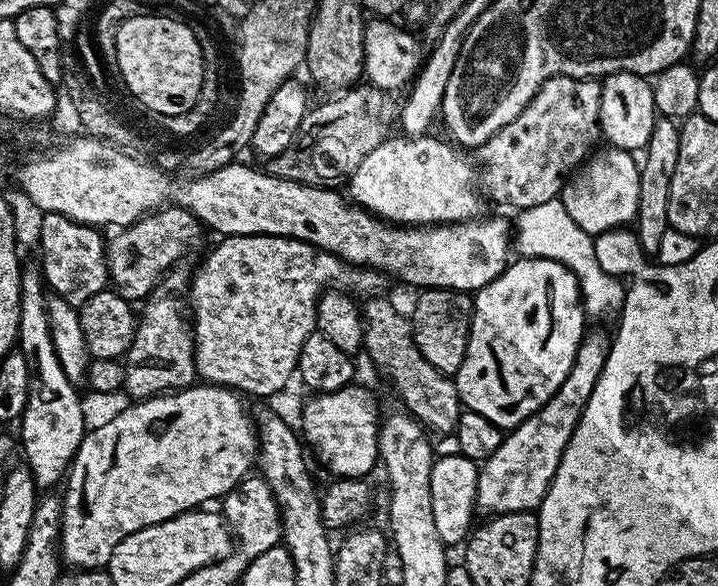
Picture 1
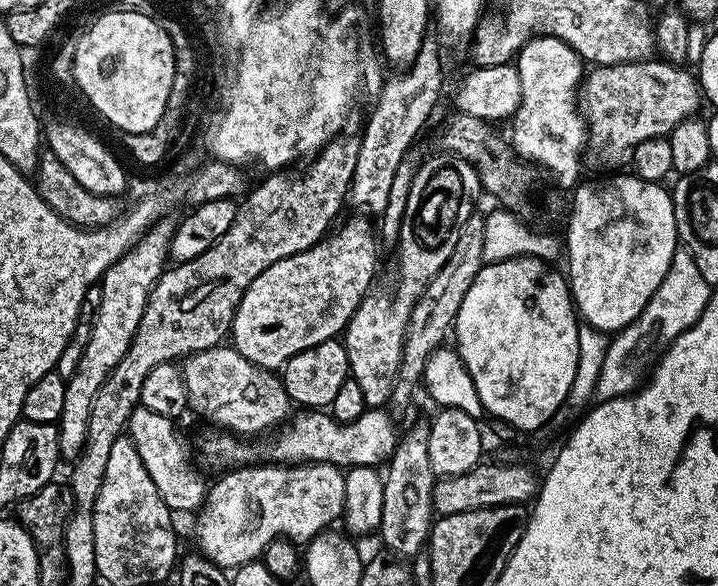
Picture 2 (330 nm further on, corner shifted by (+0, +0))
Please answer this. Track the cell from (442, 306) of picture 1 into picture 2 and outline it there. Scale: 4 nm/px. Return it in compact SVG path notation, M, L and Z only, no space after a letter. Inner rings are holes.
M420 420L408 433L403 433L387 461L382 494L382 518L378 536L384 539L389 553L397 558L413 558L425 551L434 523L432 491L438 479L430 466L430 423Z

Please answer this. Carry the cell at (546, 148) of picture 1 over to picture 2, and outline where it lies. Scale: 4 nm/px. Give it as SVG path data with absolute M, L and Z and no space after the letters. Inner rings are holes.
M663 58L636 60L633 64L605 64L596 66L583 77L578 89L578 107L588 127L582 160L596 174L612 174L623 166L631 165L634 150L642 142L659 136L668 137L686 119L697 115L696 107L702 104L702 93L697 77L687 72L687 67L670 64Z

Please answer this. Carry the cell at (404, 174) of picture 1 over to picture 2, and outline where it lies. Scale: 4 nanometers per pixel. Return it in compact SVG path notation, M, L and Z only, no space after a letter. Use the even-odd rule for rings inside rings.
M537 34L520 47L514 67L520 79L520 105L510 120L512 148L520 159L543 168L561 189L571 189L581 179L582 153L588 138L588 127L577 104L585 65L578 53L557 36Z

